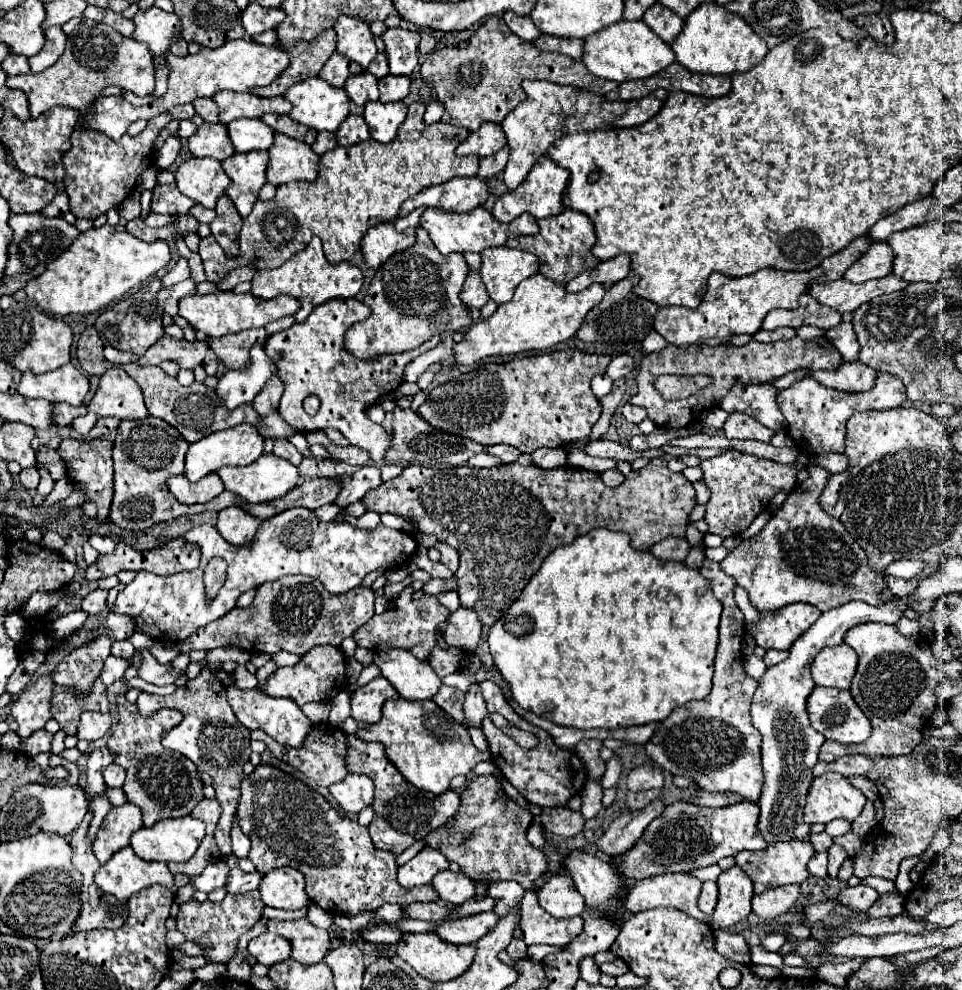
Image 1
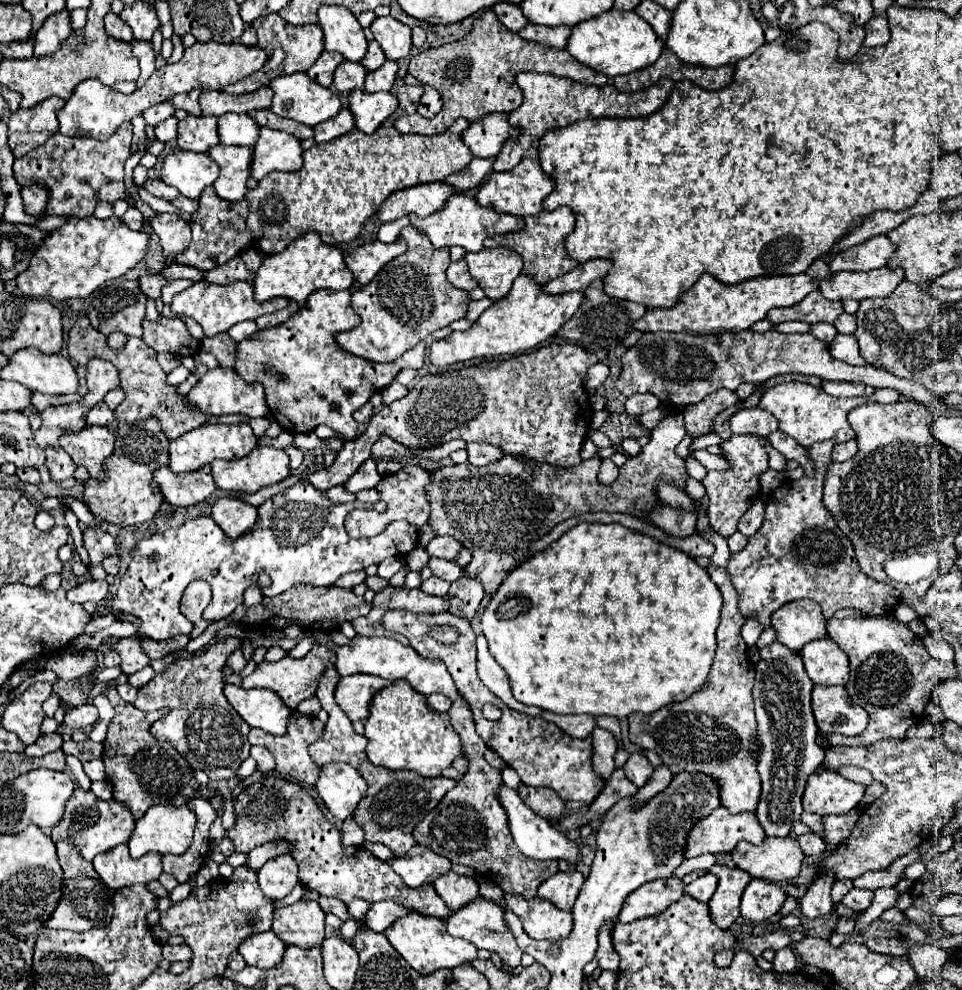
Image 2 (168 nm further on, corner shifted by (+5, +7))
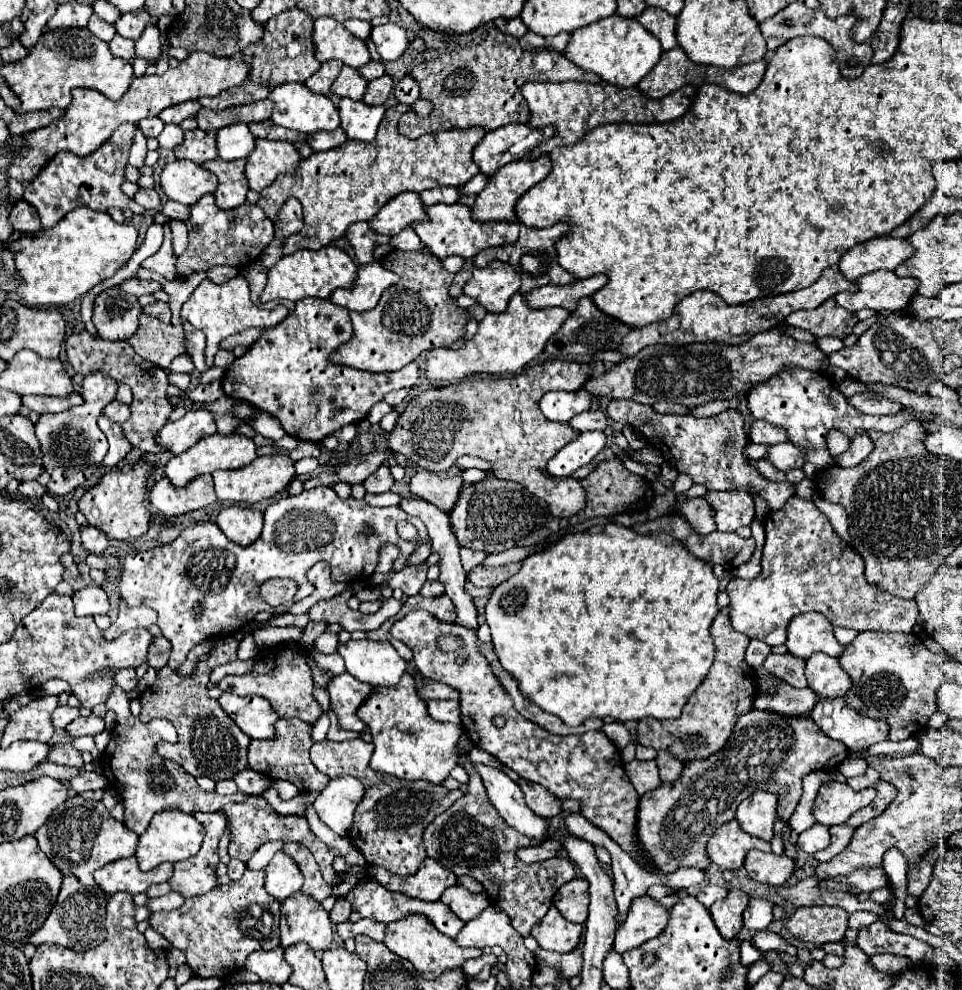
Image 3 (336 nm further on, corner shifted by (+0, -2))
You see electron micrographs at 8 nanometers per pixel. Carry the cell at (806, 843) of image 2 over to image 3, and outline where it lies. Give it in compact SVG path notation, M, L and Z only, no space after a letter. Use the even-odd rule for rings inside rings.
M813 824L809 830L799 834L799 842L797 846L801 850L805 850L807 854L815 854L823 848L829 846L829 826L823 824Z

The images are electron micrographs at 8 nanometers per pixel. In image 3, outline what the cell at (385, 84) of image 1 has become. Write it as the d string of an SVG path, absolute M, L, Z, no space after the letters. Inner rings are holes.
M387 74L381 76L381 78L369 80L365 96L363 96L363 102L365 104L385 104L391 88L393 88L393 80Z

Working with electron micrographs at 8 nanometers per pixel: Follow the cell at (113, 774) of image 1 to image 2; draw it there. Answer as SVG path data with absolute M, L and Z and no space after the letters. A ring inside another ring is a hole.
M102 759L88 761L88 763L84 765L84 771L86 771L86 775L88 775L92 781L98 781L98 779L104 779L104 777L106 777L106 771L104 771L104 761L102 761Z

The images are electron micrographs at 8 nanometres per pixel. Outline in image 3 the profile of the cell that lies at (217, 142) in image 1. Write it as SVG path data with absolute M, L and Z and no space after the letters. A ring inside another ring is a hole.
M199 128L193 132L185 132L183 144L175 148L175 158L191 160L195 164L203 164L207 160L217 158L215 136L217 132L203 132Z

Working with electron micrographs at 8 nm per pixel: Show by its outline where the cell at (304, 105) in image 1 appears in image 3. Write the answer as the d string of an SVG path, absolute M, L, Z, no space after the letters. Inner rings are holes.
M281 84L269 98L273 100L271 120L277 126L297 130L303 134L333 130L339 126L339 114L327 96L311 92L305 84Z

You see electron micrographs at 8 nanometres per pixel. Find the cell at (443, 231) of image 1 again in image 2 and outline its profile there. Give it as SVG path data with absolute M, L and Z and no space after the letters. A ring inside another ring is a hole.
M456 193L456 197L452 197L452 201L440 209L440 213L432 213L428 217L418 217L416 213L410 213L410 225L422 229L432 245L440 247L452 247L452 245L460 245L466 251L480 251L484 249L484 239L490 235L498 235L498 233L512 233L512 231L520 231L524 227L522 217L518 215L510 215L510 213L500 213L488 207L480 207L478 201L470 195L464 193Z

